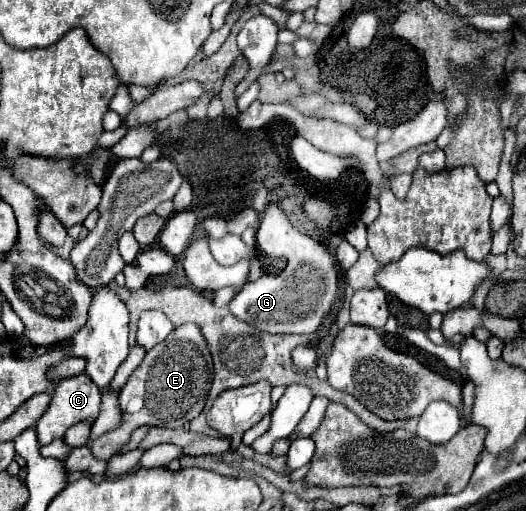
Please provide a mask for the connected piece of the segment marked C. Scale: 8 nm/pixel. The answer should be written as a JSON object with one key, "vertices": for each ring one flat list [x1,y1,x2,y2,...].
{"vertices":[[85,373,57,381,53,397,51,397,51,403,49,403,47,411,43,413,43,417,37,421,37,427,35,427,39,443,47,445,53,439,61,439,63,433,69,427,73,427,75,423,95,421,97,415,99,415,99,411,101,411,101,391,99,391,99,387]]}

